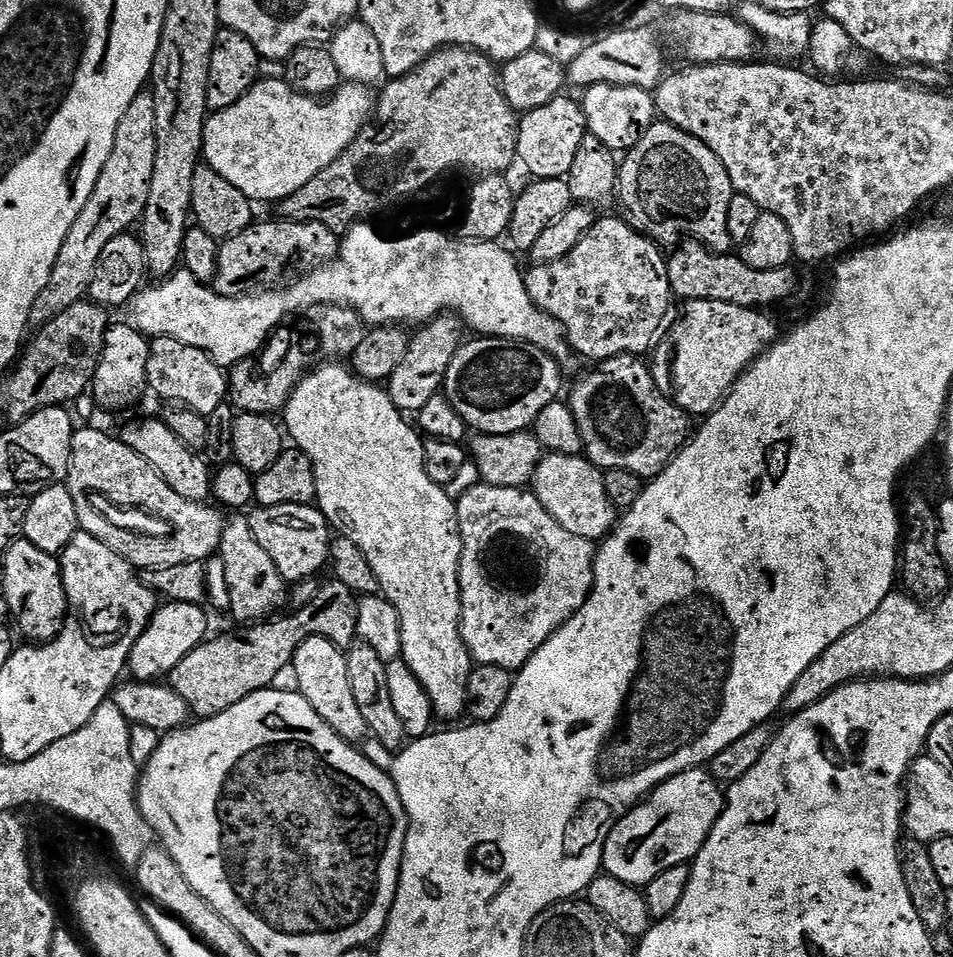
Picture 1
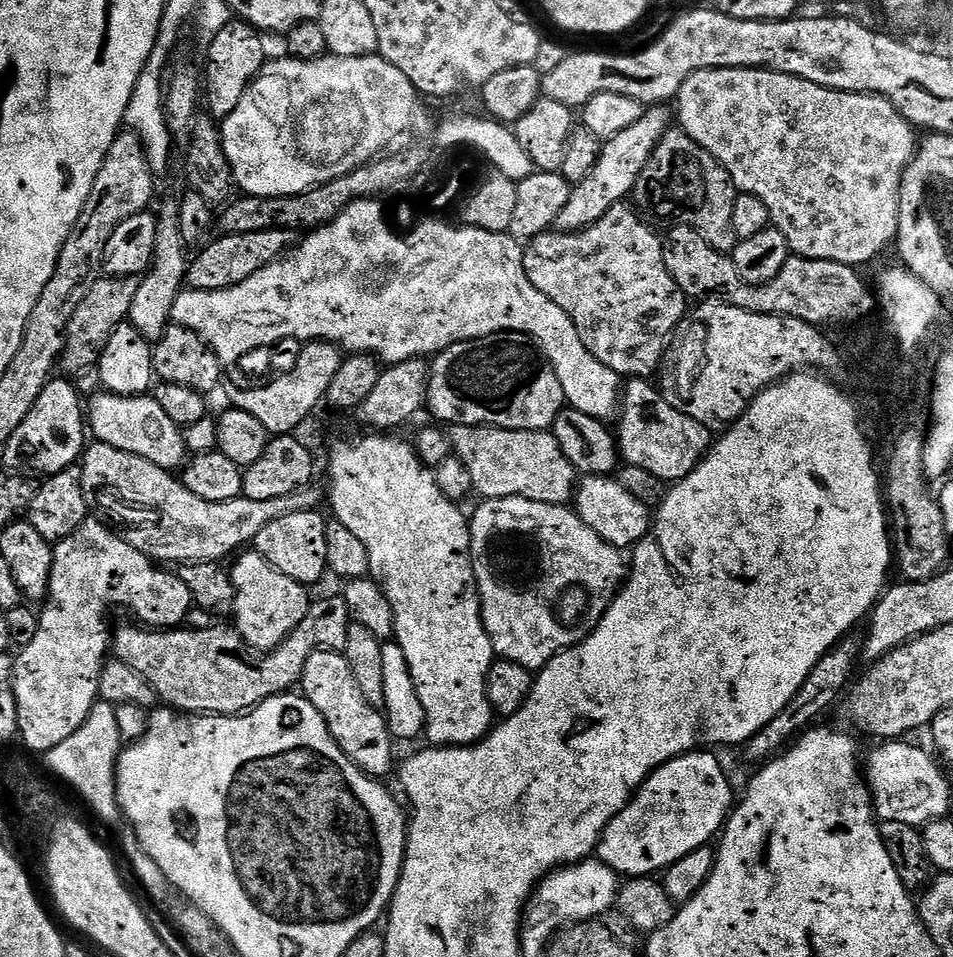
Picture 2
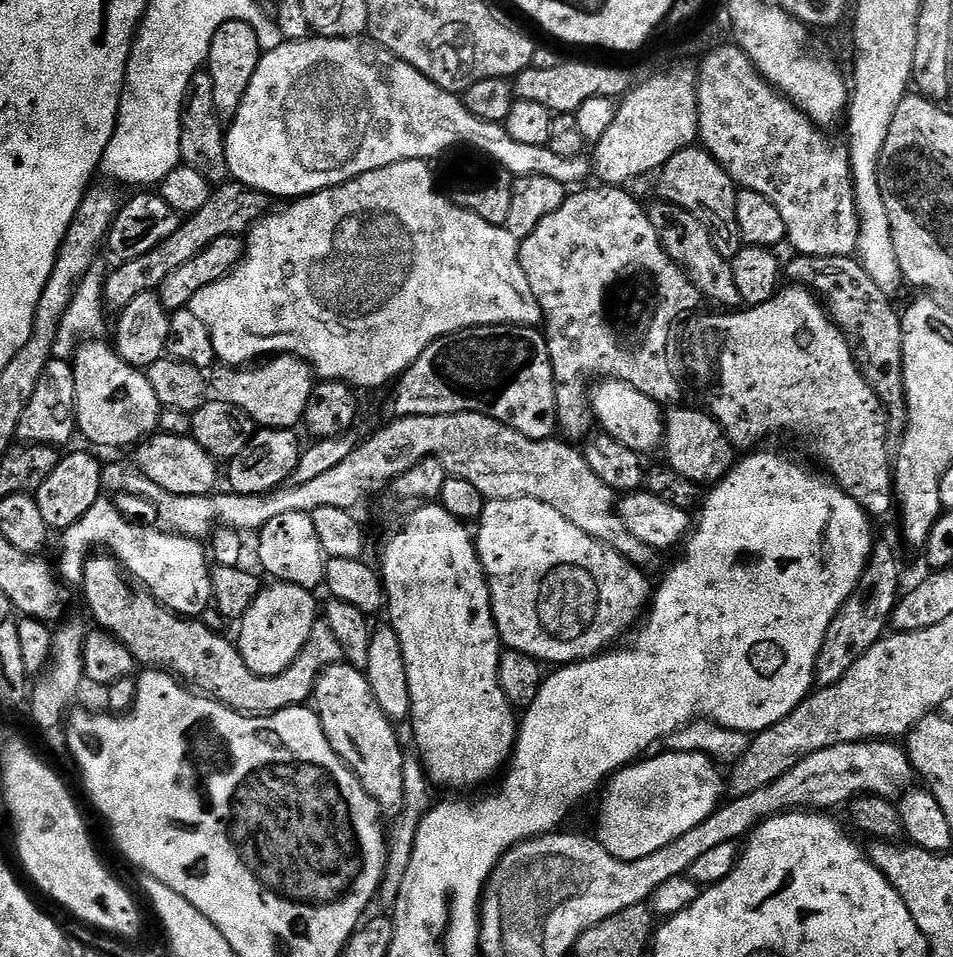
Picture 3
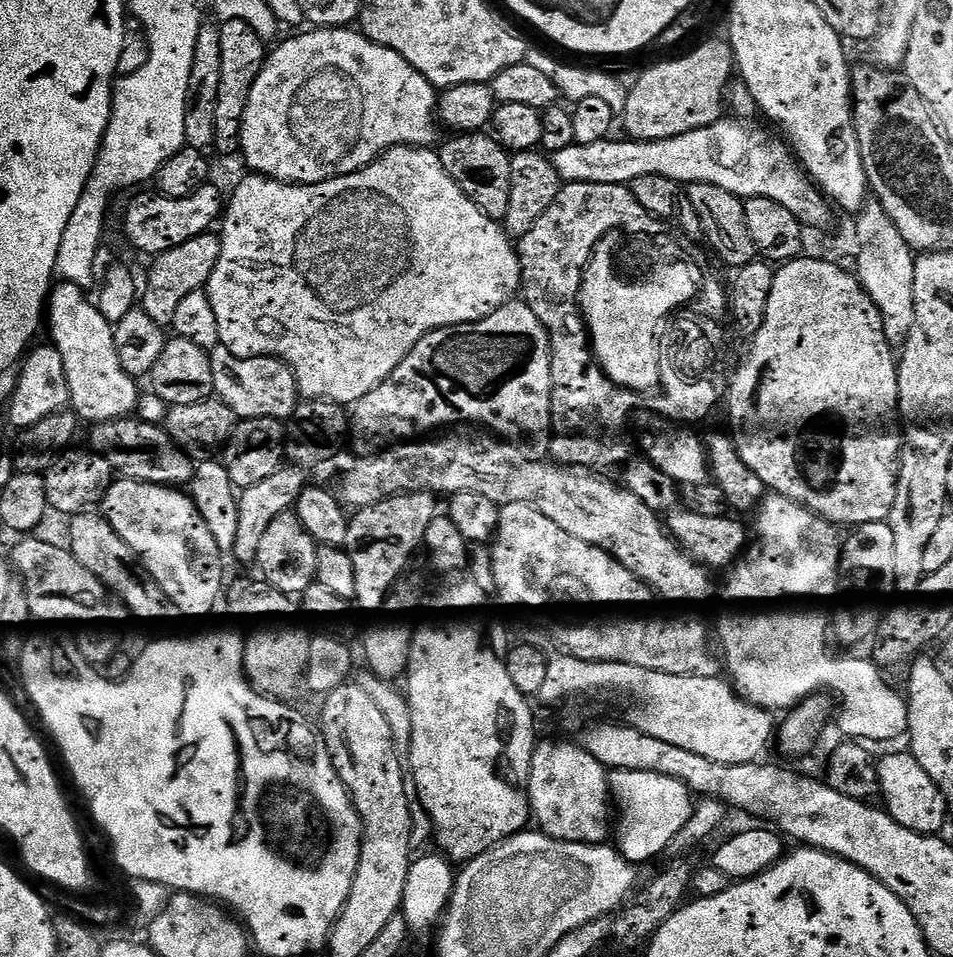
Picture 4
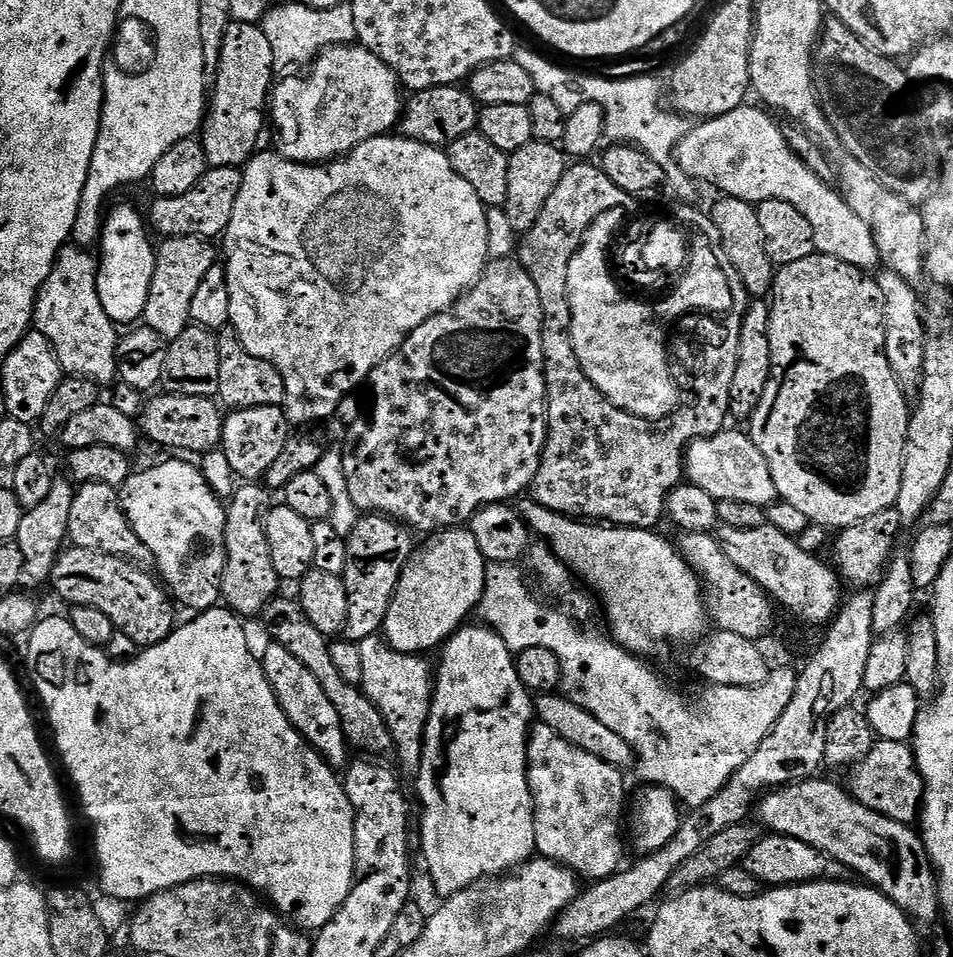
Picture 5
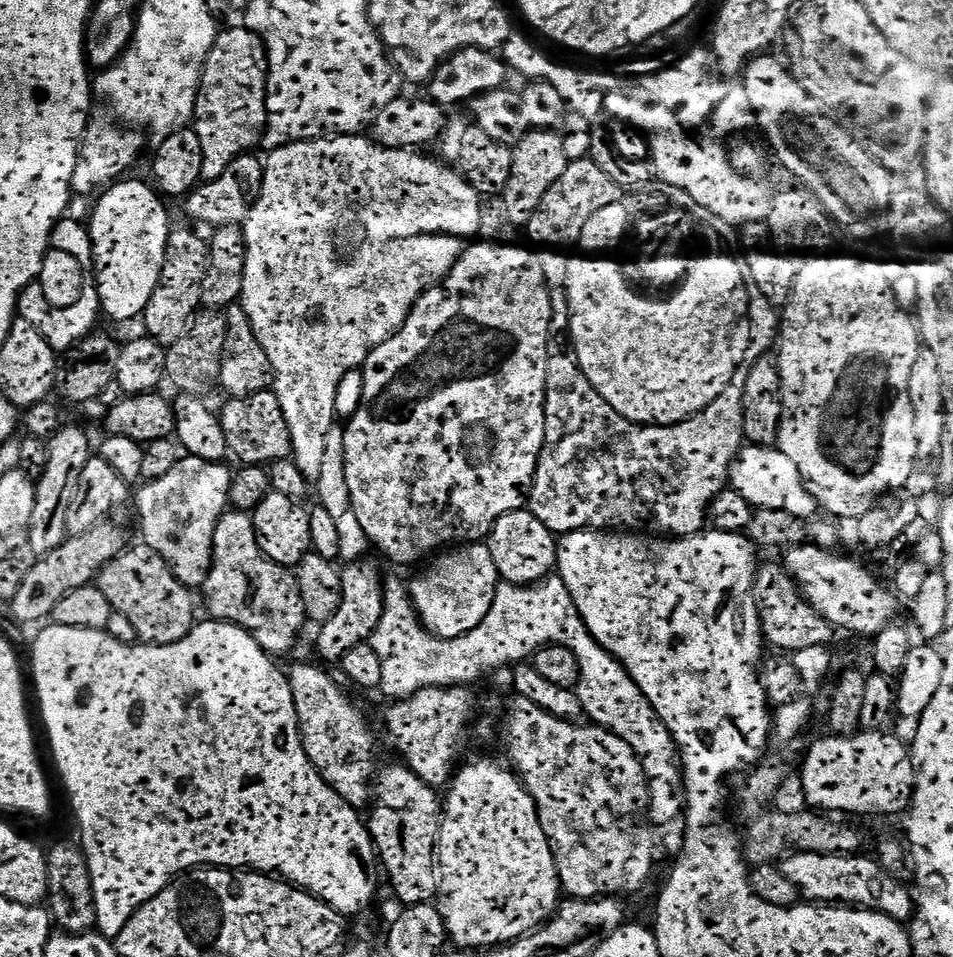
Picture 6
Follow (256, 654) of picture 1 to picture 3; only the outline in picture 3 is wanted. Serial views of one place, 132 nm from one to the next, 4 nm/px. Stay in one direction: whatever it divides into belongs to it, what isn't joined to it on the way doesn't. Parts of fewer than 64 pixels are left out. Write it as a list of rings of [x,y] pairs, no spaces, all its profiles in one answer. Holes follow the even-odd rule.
[[[93,554],[84,561],[84,600],[105,632],[114,634],[134,654],[137,665],[171,672],[185,685],[210,694],[227,708],[250,716],[269,716],[283,708],[307,705],[320,675],[330,666],[345,663],[334,630],[317,619],[310,638],[294,662],[277,676],[259,676],[242,662],[240,649],[226,635],[208,629],[200,618],[178,616],[152,597],[152,591],[111,554]]]

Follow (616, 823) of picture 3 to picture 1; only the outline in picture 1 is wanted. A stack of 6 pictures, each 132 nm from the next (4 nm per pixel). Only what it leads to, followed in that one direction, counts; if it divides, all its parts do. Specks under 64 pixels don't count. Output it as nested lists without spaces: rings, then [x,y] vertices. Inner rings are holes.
[[[707,767],[674,774],[674,778],[659,784],[635,808],[630,808],[610,830],[604,847],[603,871],[618,878],[618,882],[643,889],[662,870],[688,864],[702,850],[710,830],[724,813],[725,803],[725,793]]]

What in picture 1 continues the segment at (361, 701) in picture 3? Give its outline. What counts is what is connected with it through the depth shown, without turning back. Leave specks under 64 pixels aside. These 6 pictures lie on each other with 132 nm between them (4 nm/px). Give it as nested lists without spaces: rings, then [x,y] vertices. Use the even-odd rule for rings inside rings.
[[[321,636],[306,638],[302,646],[294,654],[290,668],[296,671],[296,684],[300,695],[314,706],[318,718],[326,722],[342,739],[349,742],[360,742],[369,735],[366,718],[362,718],[362,710],[358,710],[358,701],[354,699],[354,690],[350,690],[350,674],[346,671],[348,661],[345,649],[339,648]]]

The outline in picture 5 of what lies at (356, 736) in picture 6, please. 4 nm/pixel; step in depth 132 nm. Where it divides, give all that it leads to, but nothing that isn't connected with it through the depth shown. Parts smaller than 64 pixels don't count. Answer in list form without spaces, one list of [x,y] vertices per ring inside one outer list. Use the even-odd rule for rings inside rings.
[[[272,642],[262,655],[264,673],[282,706],[282,710],[288,716],[288,720],[304,737],[305,744],[313,748],[321,758],[334,770],[340,770],[349,763],[350,745],[344,737],[344,728],[340,725],[338,710],[334,710],[330,698],[326,698],[326,690],[318,686],[318,678],[286,650],[286,646]]]

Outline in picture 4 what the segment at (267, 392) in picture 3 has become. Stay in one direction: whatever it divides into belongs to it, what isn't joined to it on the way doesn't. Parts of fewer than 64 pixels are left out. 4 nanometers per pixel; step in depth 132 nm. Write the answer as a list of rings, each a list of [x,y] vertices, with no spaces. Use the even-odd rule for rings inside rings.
[[[218,347],[211,349],[212,369],[214,370],[214,396],[240,420],[254,418],[274,418],[281,422],[291,420],[296,413],[296,405],[302,397],[292,368],[274,356],[255,356],[238,358],[230,350]]]

